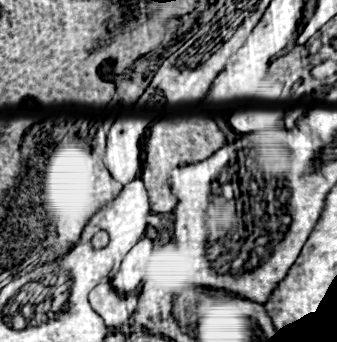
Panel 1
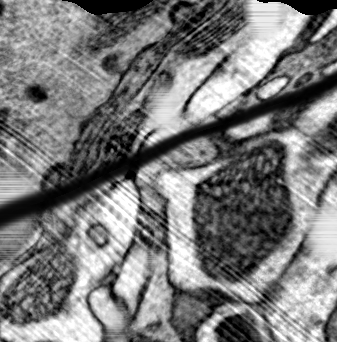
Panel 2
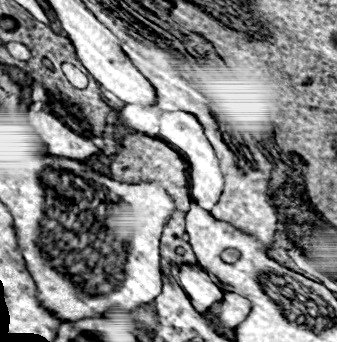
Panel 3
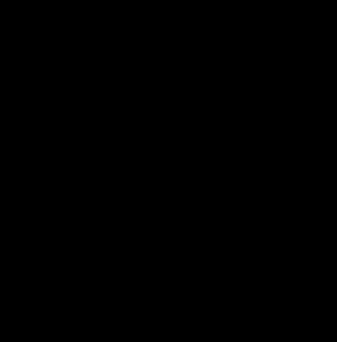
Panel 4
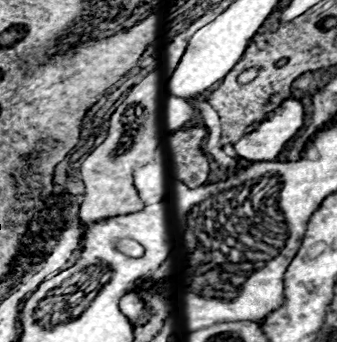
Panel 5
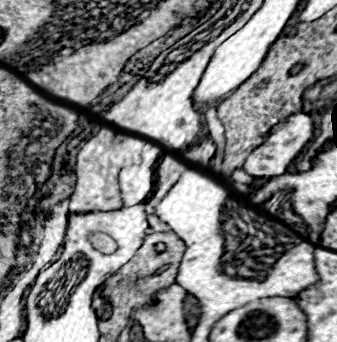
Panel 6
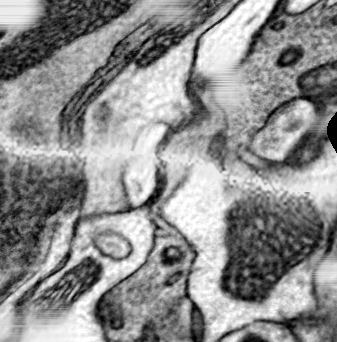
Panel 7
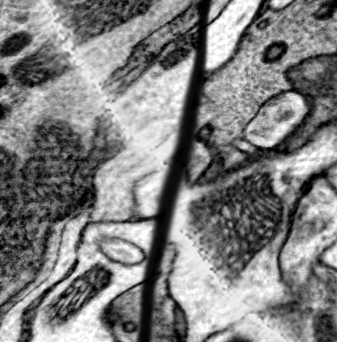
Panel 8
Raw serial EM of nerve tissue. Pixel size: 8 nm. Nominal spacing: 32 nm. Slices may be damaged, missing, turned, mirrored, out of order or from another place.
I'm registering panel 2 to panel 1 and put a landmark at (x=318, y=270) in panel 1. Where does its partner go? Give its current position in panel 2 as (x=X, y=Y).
(x=312, y=271)

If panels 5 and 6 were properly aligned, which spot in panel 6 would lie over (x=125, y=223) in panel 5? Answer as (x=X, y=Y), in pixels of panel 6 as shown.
(x=105, y=222)

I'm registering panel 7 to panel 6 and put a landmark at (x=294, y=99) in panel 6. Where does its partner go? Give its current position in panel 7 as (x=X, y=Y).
(x=291, y=85)

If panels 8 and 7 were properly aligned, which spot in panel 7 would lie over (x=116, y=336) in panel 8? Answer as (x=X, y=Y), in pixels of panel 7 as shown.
(x=104, y=332)

